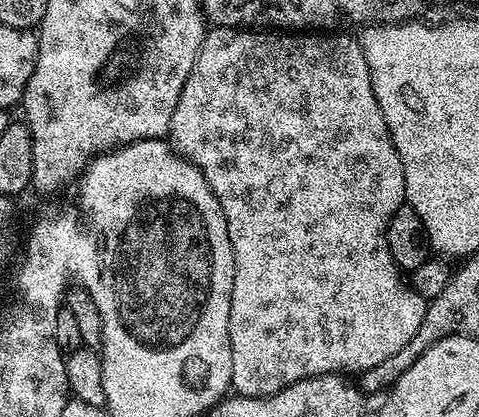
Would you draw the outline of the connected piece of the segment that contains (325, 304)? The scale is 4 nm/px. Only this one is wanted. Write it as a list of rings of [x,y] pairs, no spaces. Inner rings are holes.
[[[240,27],[206,30],[195,65],[183,85],[183,93],[179,93],[175,113],[171,113],[168,142],[177,154],[183,155],[188,163],[201,170],[227,221],[235,261],[229,314],[231,387],[236,394],[250,395],[252,399],[260,395],[274,395],[285,387],[295,385],[295,381],[309,379],[312,375],[336,375],[349,371],[360,373],[371,369],[371,365],[380,365],[385,358],[403,349],[403,345],[415,337],[419,325],[423,325],[427,300],[407,282],[387,245],[391,217],[405,203],[403,165],[395,145],[389,140],[387,121],[383,121],[379,101],[375,101],[360,42],[354,36],[352,39],[349,35],[337,34],[341,33],[278,33],[273,29]]]

